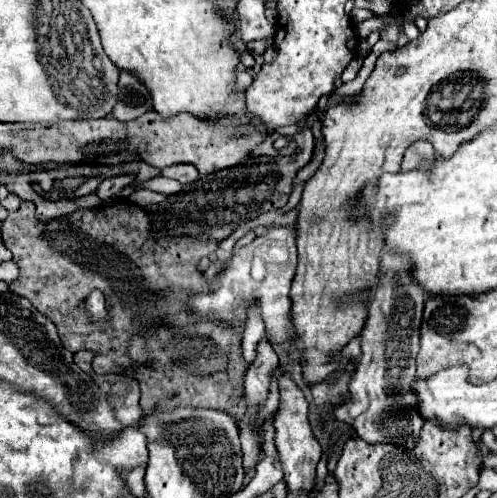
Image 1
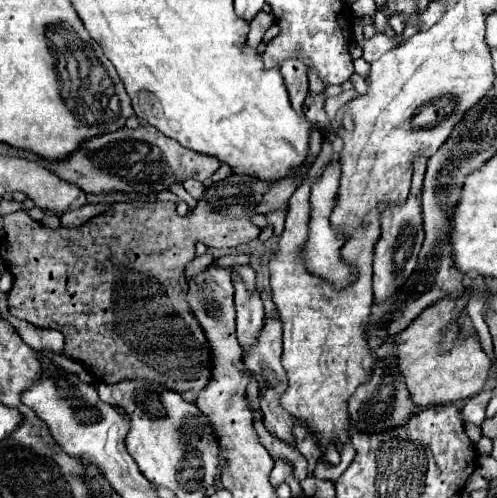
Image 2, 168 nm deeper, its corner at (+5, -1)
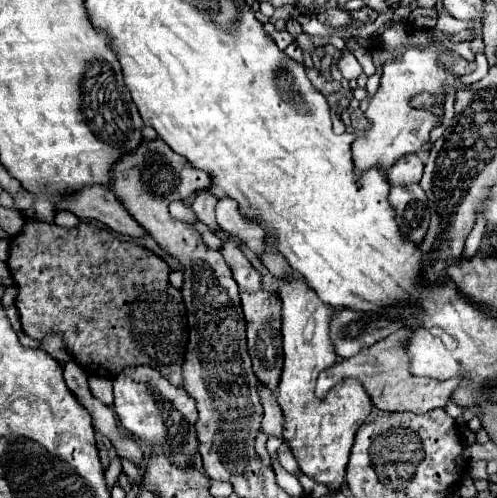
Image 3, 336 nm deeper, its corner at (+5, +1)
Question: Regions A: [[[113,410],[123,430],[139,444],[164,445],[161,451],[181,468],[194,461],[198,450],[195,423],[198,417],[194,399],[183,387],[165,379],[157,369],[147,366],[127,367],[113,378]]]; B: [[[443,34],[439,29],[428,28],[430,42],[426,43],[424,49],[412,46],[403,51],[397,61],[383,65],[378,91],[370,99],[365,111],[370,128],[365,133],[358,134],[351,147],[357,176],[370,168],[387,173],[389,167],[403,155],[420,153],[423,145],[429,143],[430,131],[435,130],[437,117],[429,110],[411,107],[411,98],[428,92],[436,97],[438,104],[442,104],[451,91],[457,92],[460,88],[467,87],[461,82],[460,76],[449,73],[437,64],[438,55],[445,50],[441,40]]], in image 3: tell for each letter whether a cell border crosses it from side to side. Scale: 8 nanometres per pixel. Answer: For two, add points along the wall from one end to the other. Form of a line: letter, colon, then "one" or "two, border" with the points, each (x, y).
A: one
B: one

